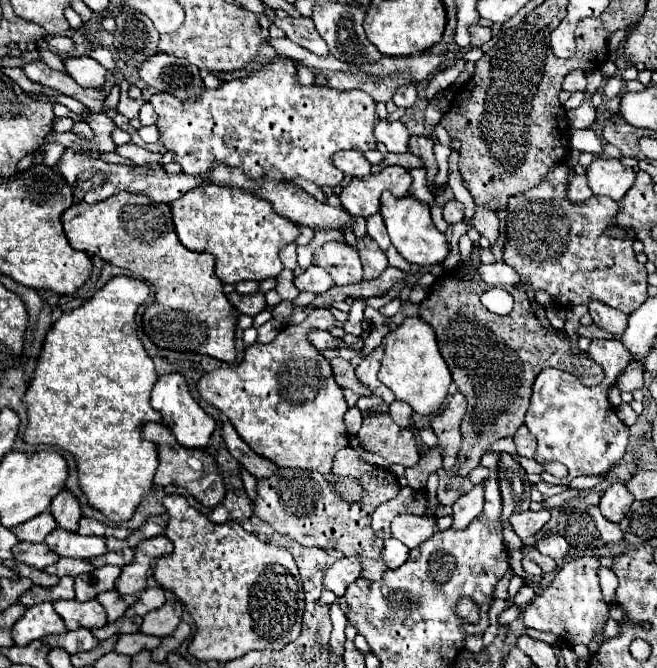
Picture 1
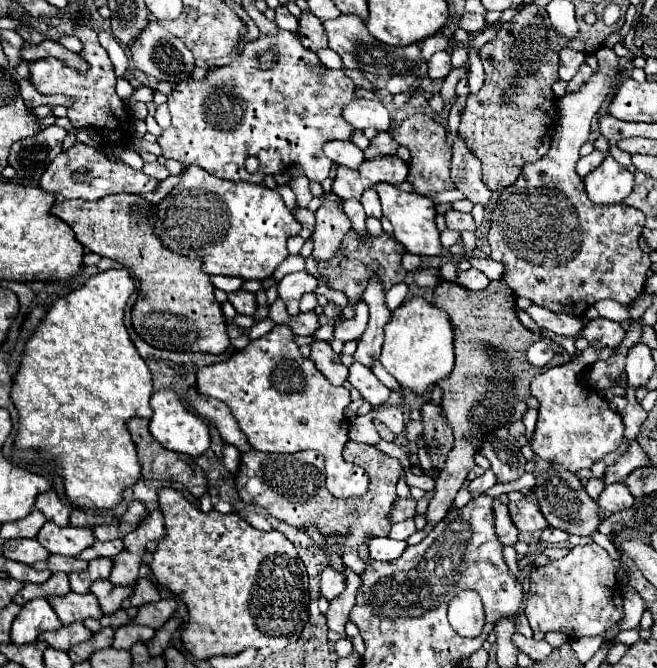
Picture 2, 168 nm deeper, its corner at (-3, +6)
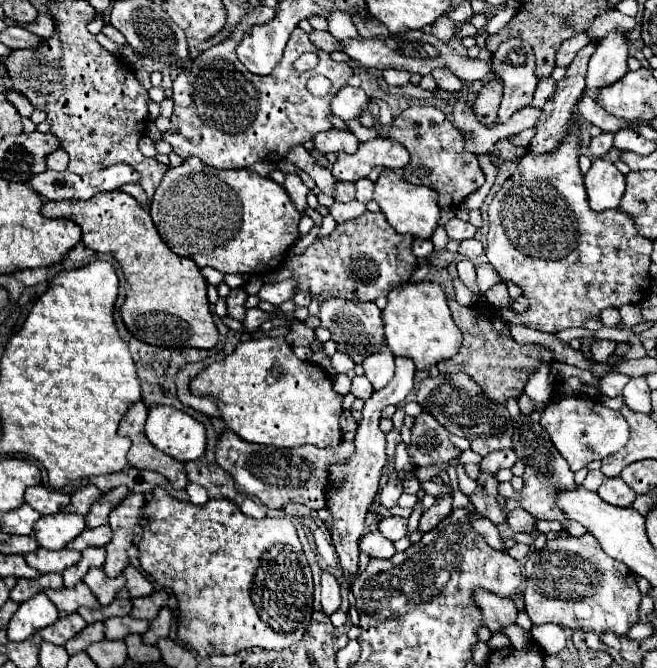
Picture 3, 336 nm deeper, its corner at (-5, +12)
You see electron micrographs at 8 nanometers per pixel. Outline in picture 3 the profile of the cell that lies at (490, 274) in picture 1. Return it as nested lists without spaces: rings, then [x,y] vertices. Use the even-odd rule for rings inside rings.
[[[471,238],[471,240],[461,240],[461,244],[459,244],[459,254],[461,254],[463,258],[467,258],[467,260],[473,260],[473,258],[477,258],[477,256],[483,254],[483,246],[481,246],[481,242],[475,240],[475,238]]]

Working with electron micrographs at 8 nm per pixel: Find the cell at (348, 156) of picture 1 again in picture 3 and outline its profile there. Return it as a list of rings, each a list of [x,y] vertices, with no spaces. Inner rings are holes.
[[[327,130],[327,132],[319,132],[315,138],[313,138],[313,144],[315,144],[315,150],[319,150],[321,154],[329,154],[329,152],[347,152],[347,154],[355,154],[357,152],[357,146],[359,146],[359,140],[347,132],[347,130]]]

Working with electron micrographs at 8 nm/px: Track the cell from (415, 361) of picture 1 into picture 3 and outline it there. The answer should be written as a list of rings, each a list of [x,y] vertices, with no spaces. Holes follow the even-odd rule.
[[[409,282],[393,288],[387,306],[381,310],[385,322],[385,340],[395,356],[409,356],[419,370],[427,370],[441,358],[453,356],[461,346],[461,330],[453,324],[447,296],[437,282]]]

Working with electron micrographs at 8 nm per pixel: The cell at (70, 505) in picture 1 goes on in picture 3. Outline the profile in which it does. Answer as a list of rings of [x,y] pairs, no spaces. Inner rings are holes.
[[[43,484],[31,486],[25,492],[25,502],[35,508],[39,514],[57,514],[61,510],[61,506],[69,504],[69,494],[53,490],[53,488],[45,488]]]

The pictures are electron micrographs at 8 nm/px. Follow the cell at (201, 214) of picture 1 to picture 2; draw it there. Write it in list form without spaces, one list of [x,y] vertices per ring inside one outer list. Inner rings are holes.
[[[199,166],[185,168],[183,180],[157,206],[157,218],[155,232],[167,248],[191,258],[201,258],[203,254],[203,272],[209,276],[239,276],[245,280],[265,280],[273,276],[275,268],[289,256],[285,248],[287,238],[301,232],[301,224],[287,210],[279,192],[263,184],[221,180]]]

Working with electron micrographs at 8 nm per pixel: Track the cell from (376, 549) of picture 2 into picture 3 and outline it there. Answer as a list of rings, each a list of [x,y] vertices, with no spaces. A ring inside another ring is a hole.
[[[375,530],[361,538],[359,552],[367,554],[369,558],[389,558],[395,554],[395,546],[391,540],[385,540],[385,536],[381,536],[379,530]]]

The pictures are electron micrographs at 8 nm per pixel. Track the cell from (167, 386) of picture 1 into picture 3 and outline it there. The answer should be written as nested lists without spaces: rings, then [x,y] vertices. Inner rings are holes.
[[[149,408],[147,440],[179,462],[191,462],[205,452],[205,428],[177,408]]]

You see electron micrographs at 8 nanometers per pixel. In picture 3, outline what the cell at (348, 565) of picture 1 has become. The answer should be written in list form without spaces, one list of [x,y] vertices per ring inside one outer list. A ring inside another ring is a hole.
[[[323,572],[323,576],[321,576],[321,604],[323,604],[323,612],[327,616],[337,612],[339,604],[341,604],[339,584],[329,572]]]

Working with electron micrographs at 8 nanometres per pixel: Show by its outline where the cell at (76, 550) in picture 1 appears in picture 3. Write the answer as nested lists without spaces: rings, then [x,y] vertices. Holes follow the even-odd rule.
[[[57,512],[55,516],[41,516],[33,526],[33,538],[41,548],[61,550],[69,540],[85,530],[85,520],[81,514]]]

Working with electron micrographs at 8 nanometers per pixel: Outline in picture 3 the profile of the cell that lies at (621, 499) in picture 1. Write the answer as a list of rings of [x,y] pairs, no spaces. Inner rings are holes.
[[[607,478],[607,480],[599,486],[597,494],[599,494],[605,502],[609,502],[611,506],[631,506],[633,500],[635,500],[635,496],[637,496],[635,490],[629,488],[621,478]]]

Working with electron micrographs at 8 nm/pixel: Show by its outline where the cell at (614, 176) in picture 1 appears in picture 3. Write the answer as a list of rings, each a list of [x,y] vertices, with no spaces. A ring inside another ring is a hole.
[[[605,158],[593,160],[583,182],[591,210],[603,212],[619,208],[619,200],[625,192],[625,176],[615,168],[613,162]]]

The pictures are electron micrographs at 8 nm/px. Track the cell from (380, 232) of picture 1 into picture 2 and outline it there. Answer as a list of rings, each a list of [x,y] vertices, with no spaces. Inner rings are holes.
[[[373,188],[363,192],[361,204],[363,204],[363,208],[365,208],[365,214],[367,214],[367,216],[373,216],[373,218],[383,218],[383,212],[381,212],[381,202],[379,202],[379,196],[377,196],[377,192],[375,192]]]

